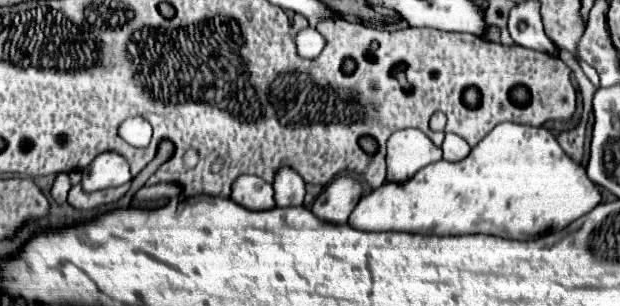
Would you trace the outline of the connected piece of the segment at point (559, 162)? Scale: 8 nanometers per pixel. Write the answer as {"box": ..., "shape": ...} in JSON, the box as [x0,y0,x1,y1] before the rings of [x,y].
{"box":[350,122,600,240],"shape":[[[502,122],[464,160],[438,160],[418,170],[410,180],[386,182],[366,194],[354,208],[350,226],[366,232],[494,234],[528,240],[548,230],[566,228],[600,200],[586,168],[562,150],[550,130]]]}

